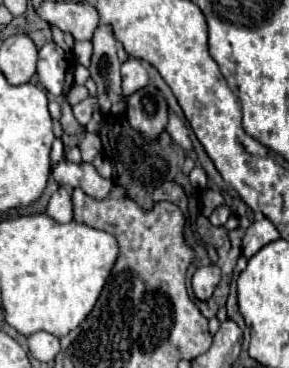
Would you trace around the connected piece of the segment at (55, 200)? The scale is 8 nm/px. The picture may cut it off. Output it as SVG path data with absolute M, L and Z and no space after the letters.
M58 187L58 191L50 197L46 213L58 223L70 223L72 221L72 189Z

